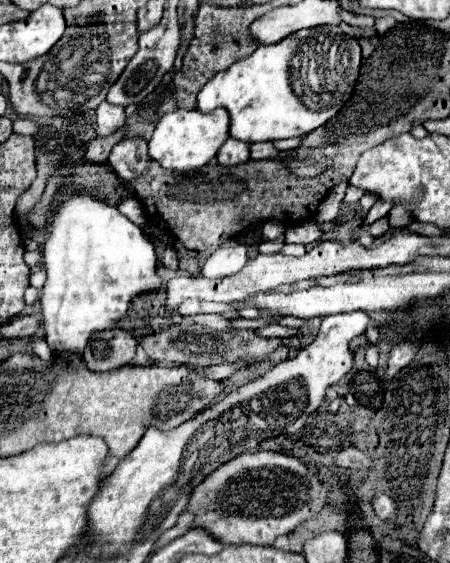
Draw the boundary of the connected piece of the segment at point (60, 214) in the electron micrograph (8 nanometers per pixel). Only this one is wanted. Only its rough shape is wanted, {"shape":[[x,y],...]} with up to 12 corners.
{"shape":[[85,192],[43,248],[45,340],[93,330],[163,288],[143,230]]}

